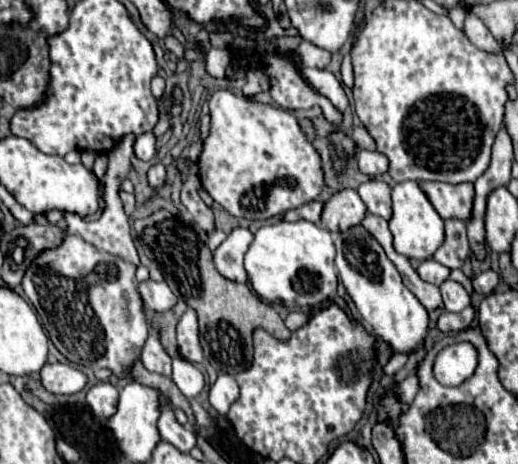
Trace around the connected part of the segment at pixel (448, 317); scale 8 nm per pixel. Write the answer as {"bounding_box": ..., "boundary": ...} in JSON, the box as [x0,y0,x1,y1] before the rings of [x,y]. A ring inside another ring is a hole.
{"bounding_box":[437,306,475,332],"boundary":[[[467,306],[463,312],[459,314],[453,314],[453,312],[443,312],[439,316],[439,322],[437,322],[437,328],[441,332],[461,332],[465,328],[471,326],[471,320],[475,316],[475,308],[473,306]]]}

